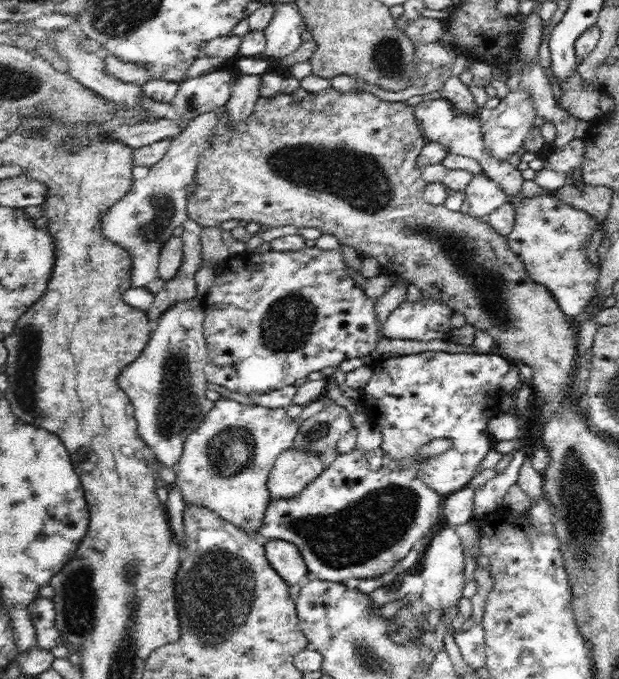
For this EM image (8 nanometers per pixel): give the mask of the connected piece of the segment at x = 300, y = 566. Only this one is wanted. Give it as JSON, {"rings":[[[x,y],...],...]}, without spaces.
{"rings":[[[269,539],[265,541],[265,553],[274,570],[277,570],[288,584],[303,584],[310,578],[301,550],[292,542]]]}

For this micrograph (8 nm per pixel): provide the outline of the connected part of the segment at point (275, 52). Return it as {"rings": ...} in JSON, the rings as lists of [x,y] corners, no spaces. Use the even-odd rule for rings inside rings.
{"rings":[[[291,3],[280,5],[277,16],[264,30],[267,43],[263,58],[286,59],[302,46],[302,34],[308,30],[307,24]]]}

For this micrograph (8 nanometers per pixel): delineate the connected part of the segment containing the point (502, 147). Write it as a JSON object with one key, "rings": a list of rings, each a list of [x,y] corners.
{"rings":[[[519,87],[517,91],[509,92],[505,100],[501,100],[500,104],[492,110],[492,114],[488,120],[484,120],[481,124],[482,143],[484,149],[488,151],[488,155],[492,159],[498,161],[508,161],[523,146],[523,142],[528,130],[533,127],[534,120],[538,120],[532,110],[532,103],[526,99],[524,91]]]}

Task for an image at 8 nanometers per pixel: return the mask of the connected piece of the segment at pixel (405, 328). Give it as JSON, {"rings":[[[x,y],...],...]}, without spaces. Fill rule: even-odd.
{"rings":[[[426,300],[424,304],[400,304],[383,323],[382,334],[388,339],[430,342],[446,340],[450,327],[450,310]]]}

